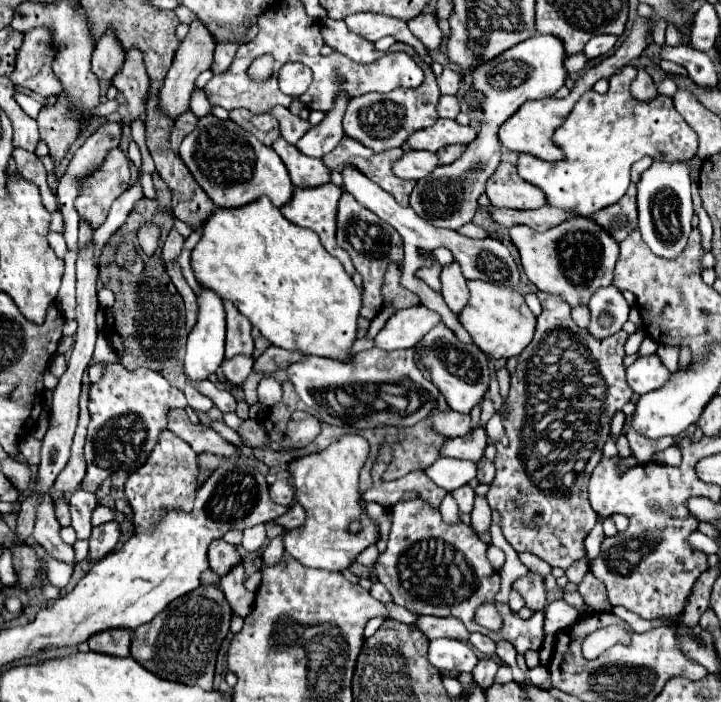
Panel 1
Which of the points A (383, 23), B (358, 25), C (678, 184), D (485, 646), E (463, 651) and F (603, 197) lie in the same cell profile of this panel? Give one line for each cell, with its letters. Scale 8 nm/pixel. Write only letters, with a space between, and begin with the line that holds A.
A B
C
D
E
F

